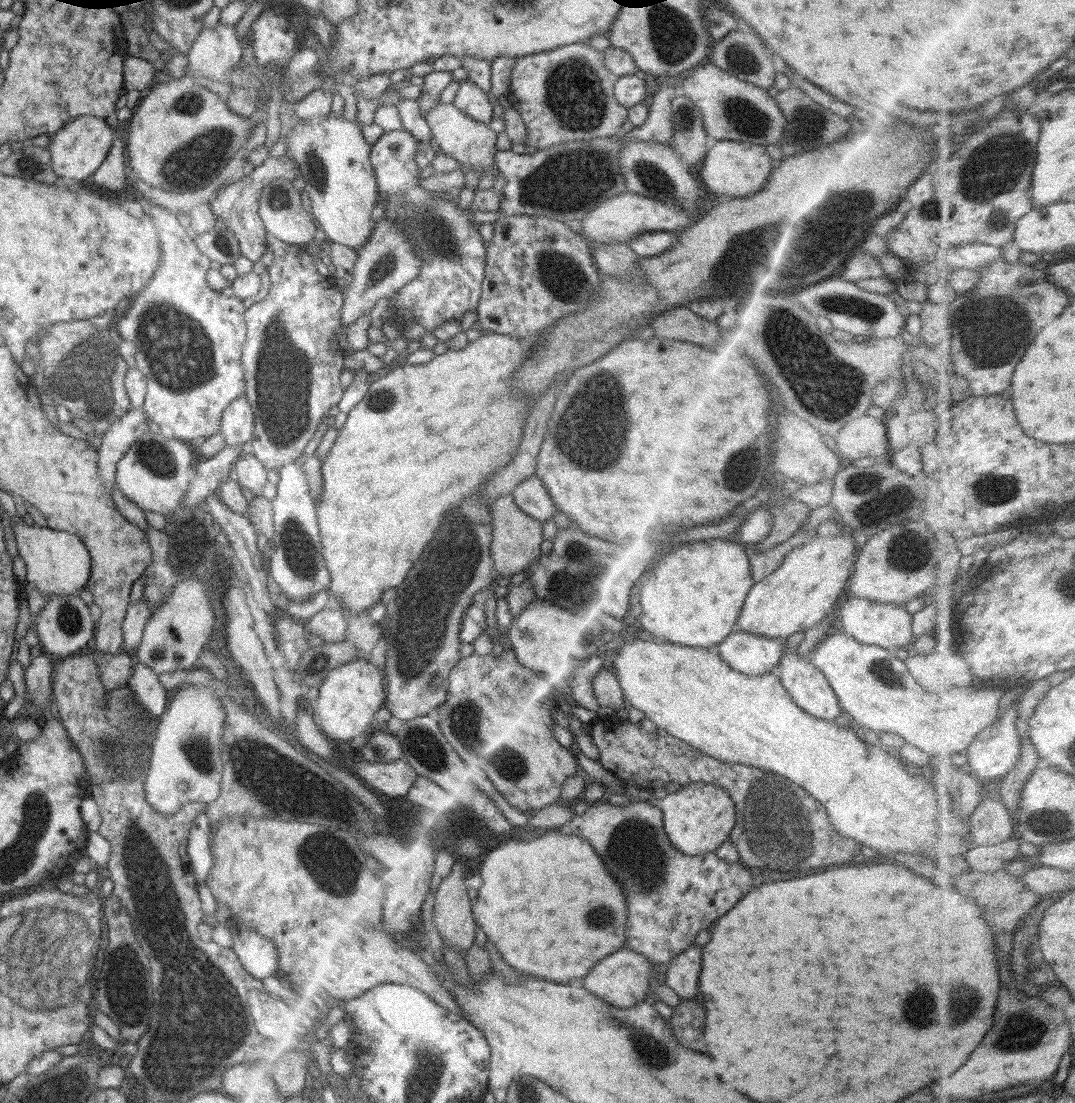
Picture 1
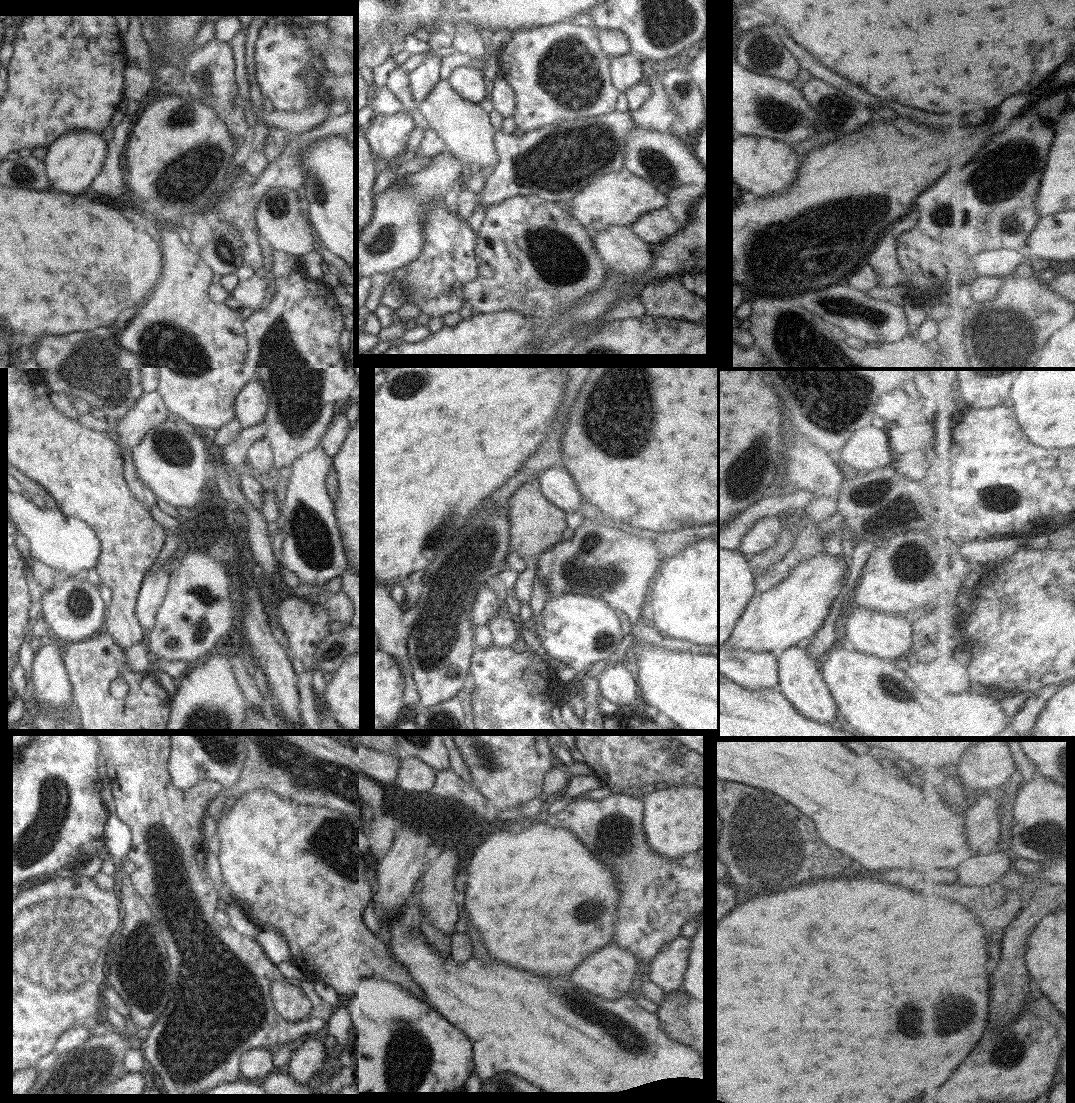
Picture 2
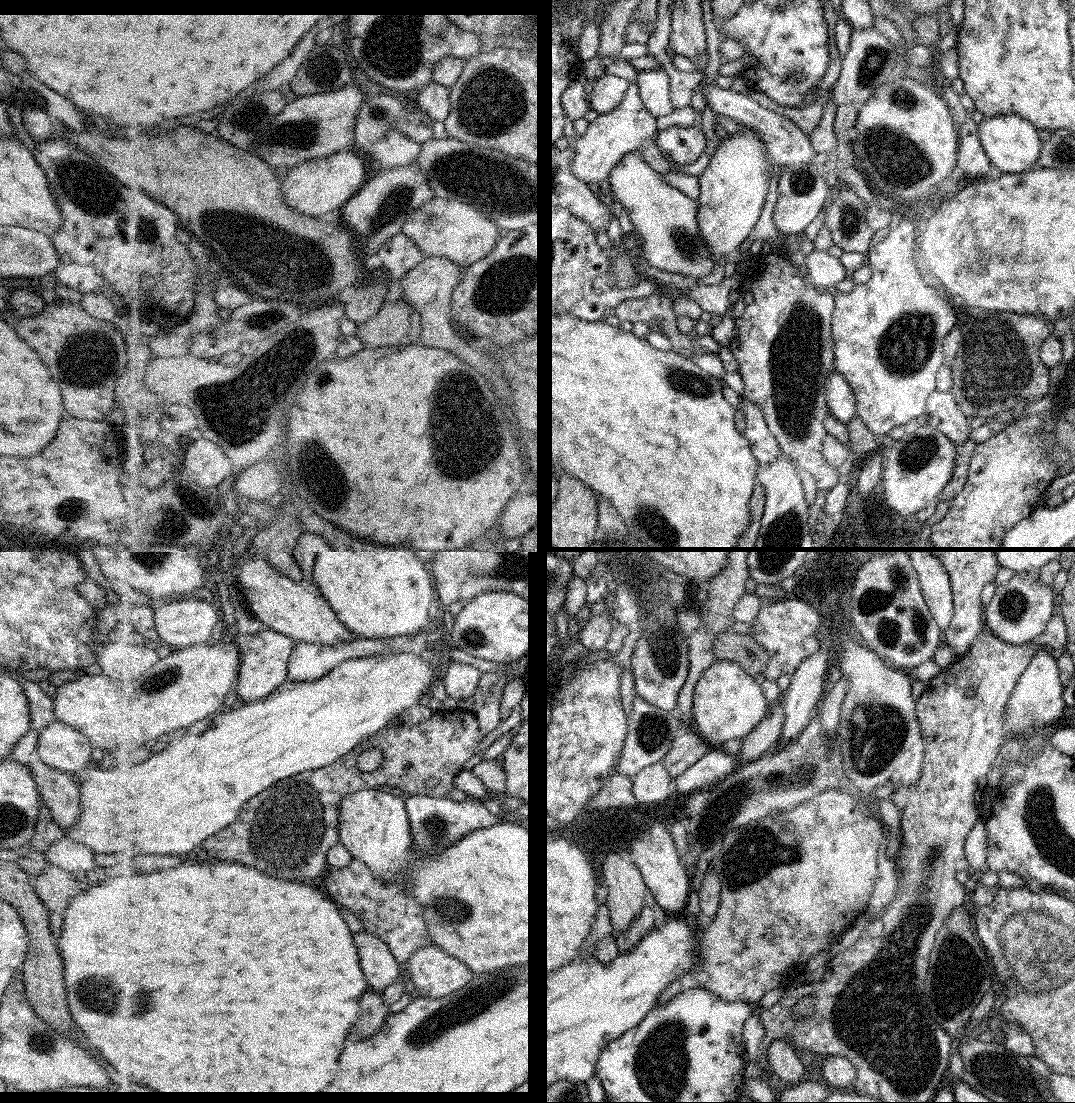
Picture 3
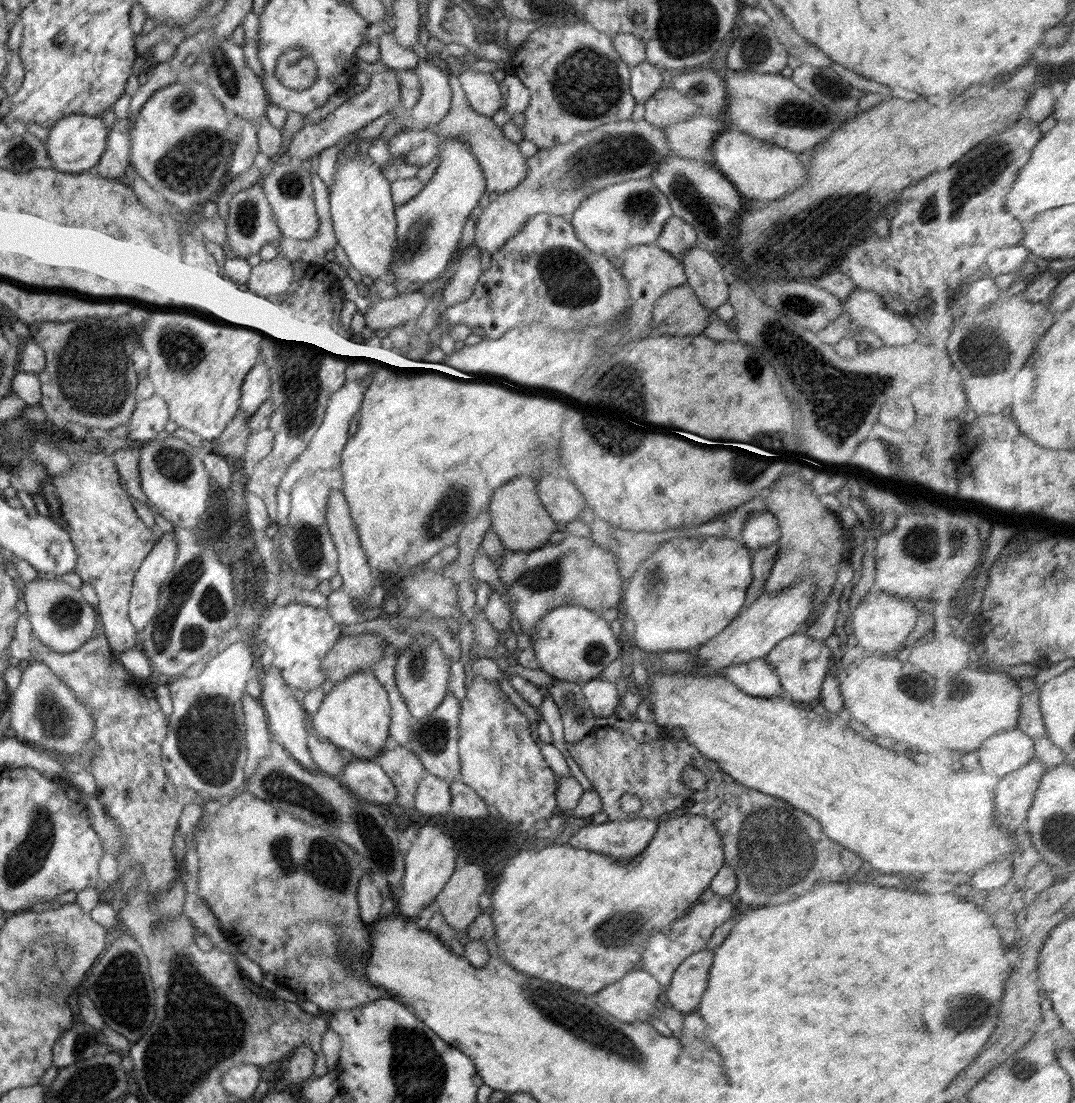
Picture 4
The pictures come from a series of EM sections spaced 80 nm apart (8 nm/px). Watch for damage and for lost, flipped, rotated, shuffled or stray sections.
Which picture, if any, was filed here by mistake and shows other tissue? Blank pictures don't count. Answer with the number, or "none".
none

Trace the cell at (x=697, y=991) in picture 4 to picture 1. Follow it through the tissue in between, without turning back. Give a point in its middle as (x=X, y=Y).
(x=683, y=975)

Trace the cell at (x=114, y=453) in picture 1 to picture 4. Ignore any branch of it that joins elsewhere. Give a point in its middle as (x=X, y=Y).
(x=149, y=420)

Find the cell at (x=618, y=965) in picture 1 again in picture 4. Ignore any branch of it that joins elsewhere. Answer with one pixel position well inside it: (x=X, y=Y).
(x=634, y=998)

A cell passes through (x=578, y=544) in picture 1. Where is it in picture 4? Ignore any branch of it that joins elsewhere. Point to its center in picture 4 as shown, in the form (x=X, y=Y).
(x=577, y=572)

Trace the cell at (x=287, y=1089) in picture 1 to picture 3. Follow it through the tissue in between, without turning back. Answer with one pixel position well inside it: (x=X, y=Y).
(x=781, y=1060)

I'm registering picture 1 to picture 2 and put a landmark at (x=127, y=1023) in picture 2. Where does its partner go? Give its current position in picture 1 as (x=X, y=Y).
(x=110, y=1039)

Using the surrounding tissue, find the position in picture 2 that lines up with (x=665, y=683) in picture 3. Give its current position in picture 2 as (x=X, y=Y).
(x=434, y=678)

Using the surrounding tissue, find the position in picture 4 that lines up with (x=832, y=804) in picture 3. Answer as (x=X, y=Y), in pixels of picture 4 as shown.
(x=248, y=815)

